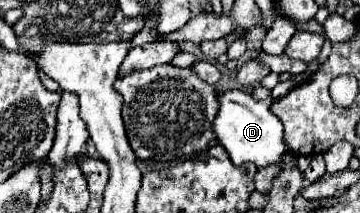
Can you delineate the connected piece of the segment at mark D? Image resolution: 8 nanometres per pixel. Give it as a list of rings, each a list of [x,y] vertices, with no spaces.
[[[292,79],[278,83],[272,89],[270,97],[268,99],[262,99],[262,101],[256,101],[250,93],[240,91],[240,89],[226,91],[224,95],[218,97],[220,111],[218,111],[218,117],[214,119],[212,131],[216,133],[220,145],[224,145],[224,149],[228,151],[230,161],[234,165],[254,163],[258,169],[262,169],[262,167],[280,163],[282,157],[288,153],[288,147],[284,143],[284,127],[282,127],[282,121],[270,111],[270,105],[278,97],[284,97],[290,89],[292,89]]]

